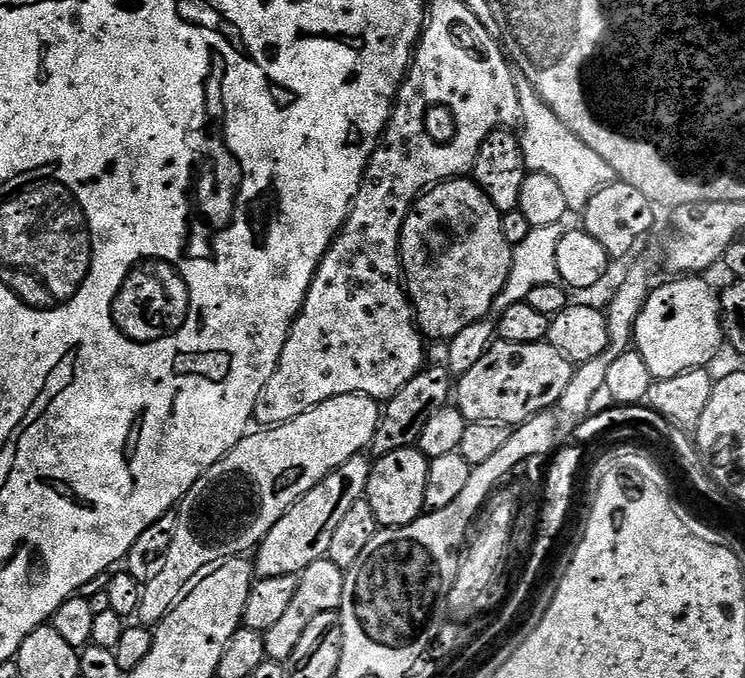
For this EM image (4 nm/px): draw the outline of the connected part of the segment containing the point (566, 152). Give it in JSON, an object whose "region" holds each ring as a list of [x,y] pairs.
{"region":[[[545,102],[537,103],[525,103],[522,108],[524,132],[522,131],[520,136],[520,145],[524,150],[528,171],[550,174],[550,178],[554,178],[554,182],[558,182],[558,186],[562,186],[565,191],[566,206],[573,213],[583,213],[590,198],[594,198],[594,194],[607,184],[613,183],[614,173],[610,162],[596,154],[582,138],[578,138],[578,134],[570,131],[551,105]]]}

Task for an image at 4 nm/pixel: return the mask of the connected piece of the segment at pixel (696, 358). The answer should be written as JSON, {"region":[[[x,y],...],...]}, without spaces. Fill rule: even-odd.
{"region":[[[696,274],[672,279],[676,280],[649,291],[644,309],[636,319],[634,348],[646,362],[653,380],[674,378],[695,368],[708,368],[720,347],[726,344],[717,289],[712,289]]]}

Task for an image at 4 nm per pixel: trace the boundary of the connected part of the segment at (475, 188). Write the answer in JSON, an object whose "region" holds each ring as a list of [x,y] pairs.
{"region":[[[453,178],[443,181],[425,191],[408,211],[406,222],[402,226],[400,235],[400,266],[404,269],[404,283],[408,289],[408,299],[412,302],[412,311],[416,313],[416,326],[429,341],[441,340],[447,342],[453,340],[466,326],[474,326],[474,322],[485,319],[496,306],[496,299],[506,286],[506,278],[512,269],[513,245],[506,242],[506,234],[502,230],[503,215],[496,209],[494,202],[480,189],[480,185],[472,178]]]}

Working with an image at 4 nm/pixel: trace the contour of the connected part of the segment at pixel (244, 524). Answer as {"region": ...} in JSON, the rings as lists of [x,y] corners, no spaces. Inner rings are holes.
{"region":[[[346,394],[330,398],[298,414],[298,418],[290,422],[278,424],[275,428],[256,430],[260,432],[253,431],[240,440],[234,450],[227,452],[217,464],[210,466],[210,470],[202,474],[202,478],[198,478],[198,482],[194,482],[192,489],[180,501],[176,532],[172,535],[172,545],[166,554],[166,570],[161,570],[150,583],[143,585],[139,623],[155,626],[169,615],[179,605],[182,594],[189,591],[188,576],[203,577],[214,562],[227,561],[230,554],[251,553],[254,546],[259,545],[262,537],[274,526],[274,522],[282,518],[282,514],[290,510],[290,506],[294,506],[294,502],[298,502],[302,494],[314,490],[314,486],[318,486],[318,482],[322,482],[326,474],[342,466],[342,462],[361,455],[371,445],[381,415],[381,405],[372,397]]]}

